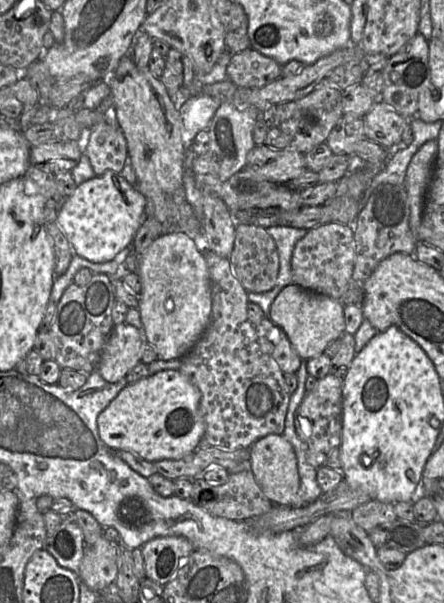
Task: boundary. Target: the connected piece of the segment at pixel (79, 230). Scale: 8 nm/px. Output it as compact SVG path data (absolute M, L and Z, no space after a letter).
M106 171L77 186L71 196L65 199L58 211L57 220L75 253L93 263L105 263L115 259L122 251L127 251L143 221L146 219L146 198L130 185L121 174Z

